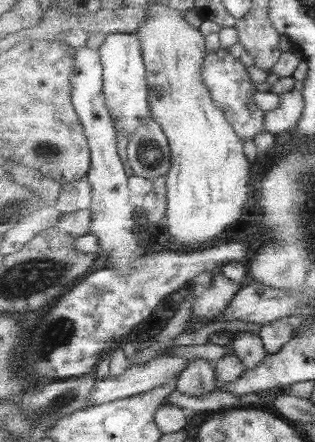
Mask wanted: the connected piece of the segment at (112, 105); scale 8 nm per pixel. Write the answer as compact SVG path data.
M117 33L106 37L100 48L105 67L105 94L107 94L109 110L117 120L117 130L130 137L147 124L154 116L152 102L149 101L150 84L148 66L144 55L144 46L139 33Z

